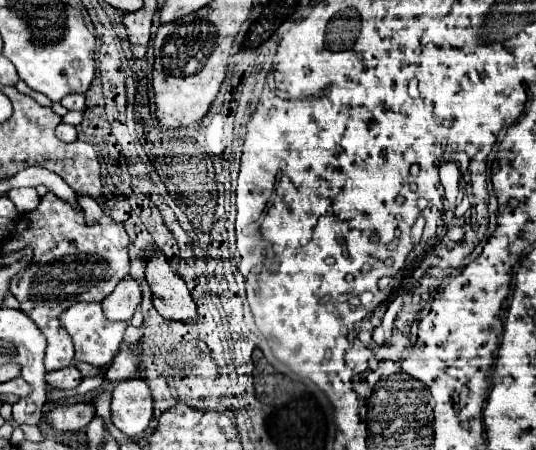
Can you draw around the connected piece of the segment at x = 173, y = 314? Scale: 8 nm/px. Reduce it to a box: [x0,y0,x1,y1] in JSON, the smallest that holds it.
[145,255,197,323]

